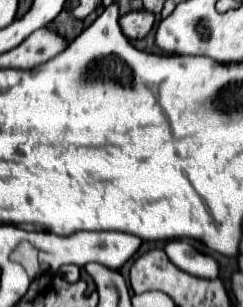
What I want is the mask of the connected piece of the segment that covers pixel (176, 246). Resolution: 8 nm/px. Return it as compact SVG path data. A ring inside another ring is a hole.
M170 241L168 255L170 255L170 261L176 267L184 269L186 273L192 273L192 275L204 277L204 279L218 277L218 267L216 267L214 259L196 251L188 241Z

